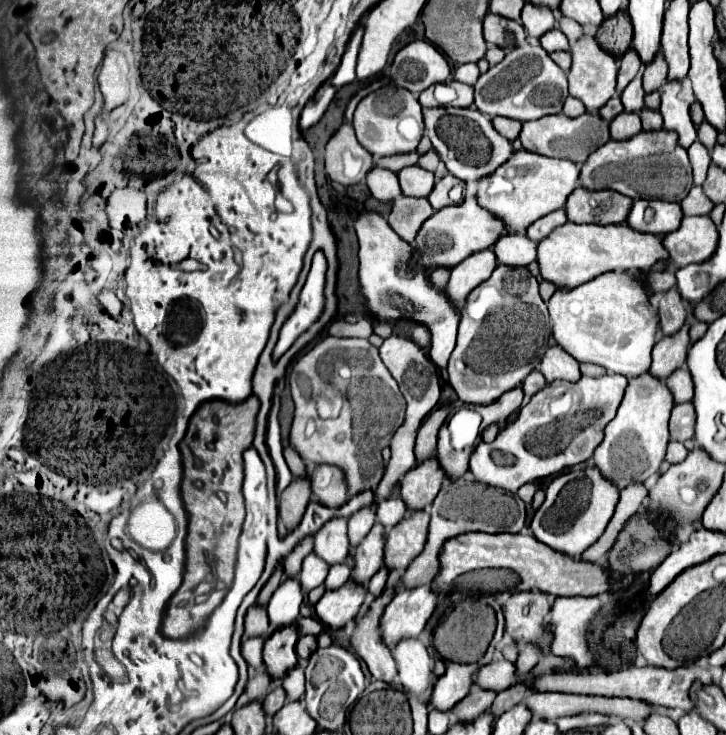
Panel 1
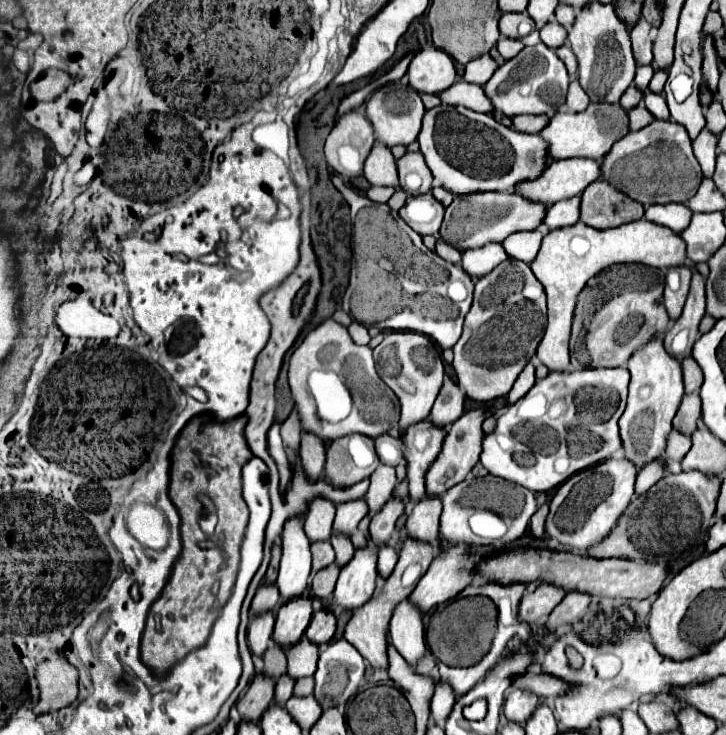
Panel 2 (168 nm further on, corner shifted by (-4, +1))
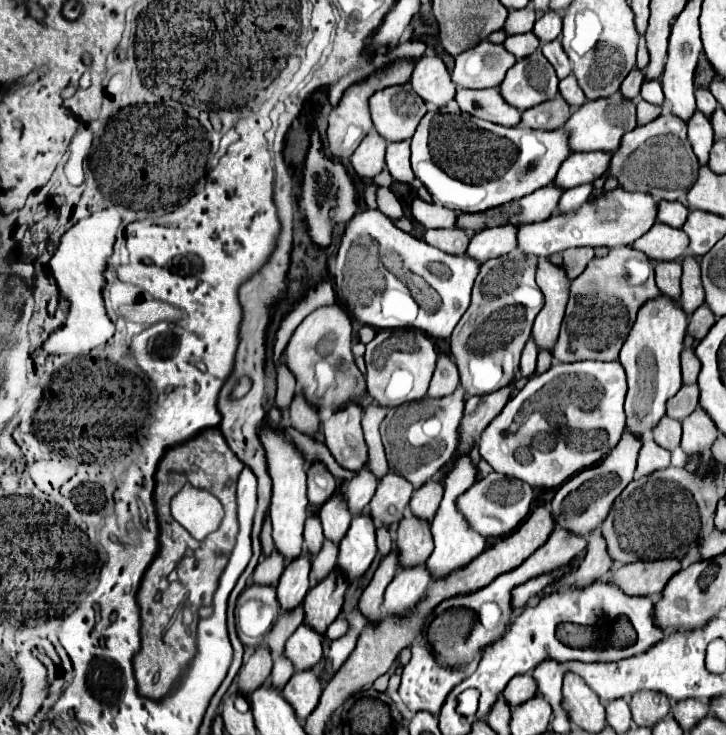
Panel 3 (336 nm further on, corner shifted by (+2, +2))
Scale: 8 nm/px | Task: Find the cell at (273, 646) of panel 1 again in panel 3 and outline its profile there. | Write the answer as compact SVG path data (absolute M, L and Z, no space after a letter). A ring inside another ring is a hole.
M300 556L300 560L286 566L282 580L276 588L278 602L284 612L290 612L290 610L298 608L298 604L304 602L304 598L310 590L308 574L310 574L310 558L308 556Z

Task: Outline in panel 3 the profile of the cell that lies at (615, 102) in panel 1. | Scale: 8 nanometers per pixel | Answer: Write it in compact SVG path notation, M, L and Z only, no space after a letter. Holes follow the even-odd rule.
M634 68L634 70L626 76L626 80L622 82L620 92L622 92L622 96L628 98L628 100L636 100L636 98L640 96L640 86L642 86L642 84L644 84L644 72L638 70L638 68Z

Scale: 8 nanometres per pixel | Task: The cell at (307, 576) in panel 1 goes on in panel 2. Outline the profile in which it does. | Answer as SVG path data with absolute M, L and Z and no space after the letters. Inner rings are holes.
M316 541L312 543L312 573L320 571L322 567L334 563L334 549L330 541Z

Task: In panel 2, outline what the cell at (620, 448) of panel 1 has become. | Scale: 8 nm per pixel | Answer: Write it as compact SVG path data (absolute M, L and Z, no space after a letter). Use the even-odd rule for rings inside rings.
M654 337L630 357L628 371L632 375L632 381L630 381L628 405L620 419L620 437L622 437L624 457L630 459L638 469L642 469L646 463L662 457L664 453L666 437L672 429L672 419L684 395L682 369L680 369L680 361L668 355L668 351L664 349L662 337ZM646 383L650 383L650 397L642 399L640 387L644 387Z

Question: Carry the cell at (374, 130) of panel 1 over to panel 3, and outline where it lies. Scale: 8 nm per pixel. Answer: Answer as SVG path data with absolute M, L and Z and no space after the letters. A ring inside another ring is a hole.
M410 84L388 86L370 96L370 114L376 132L388 142L410 140L426 114L422 98L414 96Z

